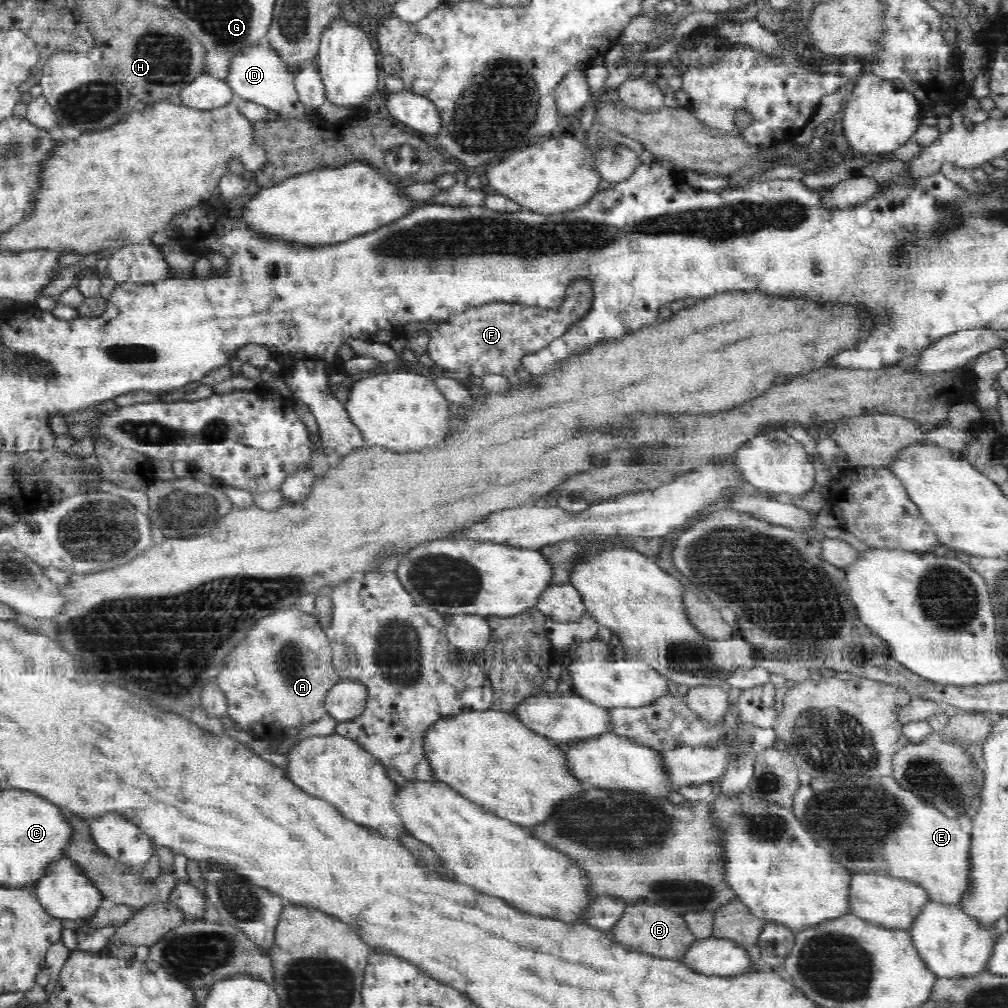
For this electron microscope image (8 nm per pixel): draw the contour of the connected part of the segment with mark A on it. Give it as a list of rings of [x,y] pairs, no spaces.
[[[292,606],[258,620],[245,638],[230,650],[216,680],[227,702],[226,717],[234,720],[239,730],[250,732],[254,724],[274,730],[293,726],[299,728],[318,721],[327,713],[325,702],[328,690],[340,679],[333,666],[332,643],[328,641],[326,629],[316,615]]]

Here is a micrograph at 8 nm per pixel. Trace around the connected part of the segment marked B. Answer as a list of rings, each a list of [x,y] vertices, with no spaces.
[[[646,900],[626,907],[622,918],[616,922],[611,931],[618,942],[631,950],[677,961],[682,961],[687,956],[691,946],[699,940],[695,934],[692,934],[683,915],[668,910],[659,902]]]

